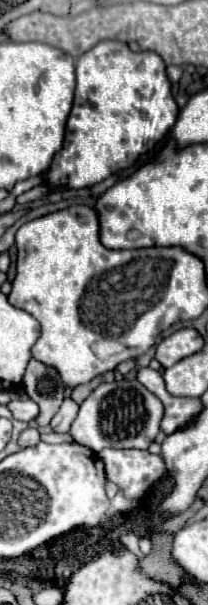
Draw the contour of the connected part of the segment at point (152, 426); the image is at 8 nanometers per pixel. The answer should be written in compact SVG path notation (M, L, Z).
M121 379L113 383L101 383L81 405L77 419L71 425L71 437L75 443L85 445L99 453L105 447L117 449L147 449L159 431L163 405L135 379Z

